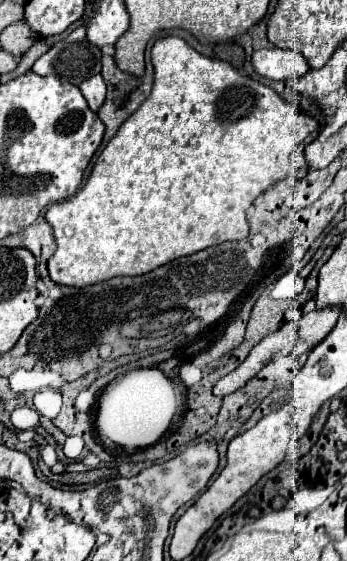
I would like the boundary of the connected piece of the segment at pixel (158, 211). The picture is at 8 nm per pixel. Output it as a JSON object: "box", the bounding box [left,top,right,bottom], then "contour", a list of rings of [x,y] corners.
{"box":[45,36,319,288],"contour":[[[167,36],[167,38],[157,40],[153,44],[153,50],[151,50],[151,60],[153,60],[153,66],[155,66],[155,82],[153,82],[153,90],[151,90],[149,98],[123,122],[123,126],[119,128],[115,138],[103,148],[103,152],[99,154],[97,162],[95,162],[95,166],[93,166],[93,170],[87,178],[87,184],[77,194],[67,198],[65,202],[55,202],[47,208],[45,218],[51,224],[51,228],[55,232],[55,240],[57,240],[57,250],[47,262],[49,276],[55,284],[83,288],[83,286],[91,286],[91,284],[97,284],[97,282],[105,282],[105,280],[115,278],[115,276],[141,276],[141,274],[147,274],[147,272],[171,262],[171,260],[177,260],[181,256],[191,256],[191,254],[205,250],[209,246],[215,246],[219,242],[247,238],[249,236],[249,224],[247,224],[247,216],[245,216],[247,208],[253,204],[253,200],[267,186],[271,186],[271,184],[275,184],[275,182],[279,182],[287,176],[289,156],[291,156],[293,148],[297,144],[301,144],[311,132],[315,132],[319,128],[317,120],[309,118],[295,104],[281,100],[269,86],[259,84],[259,82],[251,80],[249,76],[241,76],[227,62],[201,56],[183,38]]]}

